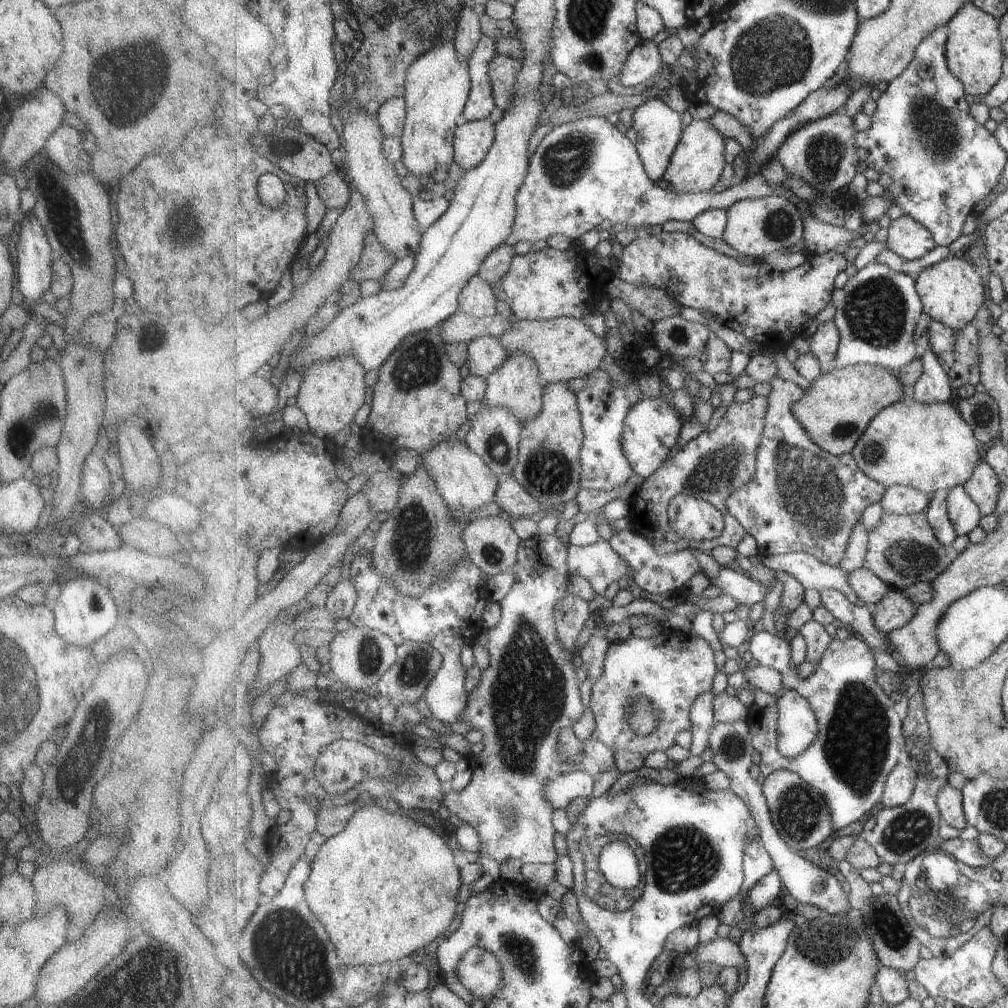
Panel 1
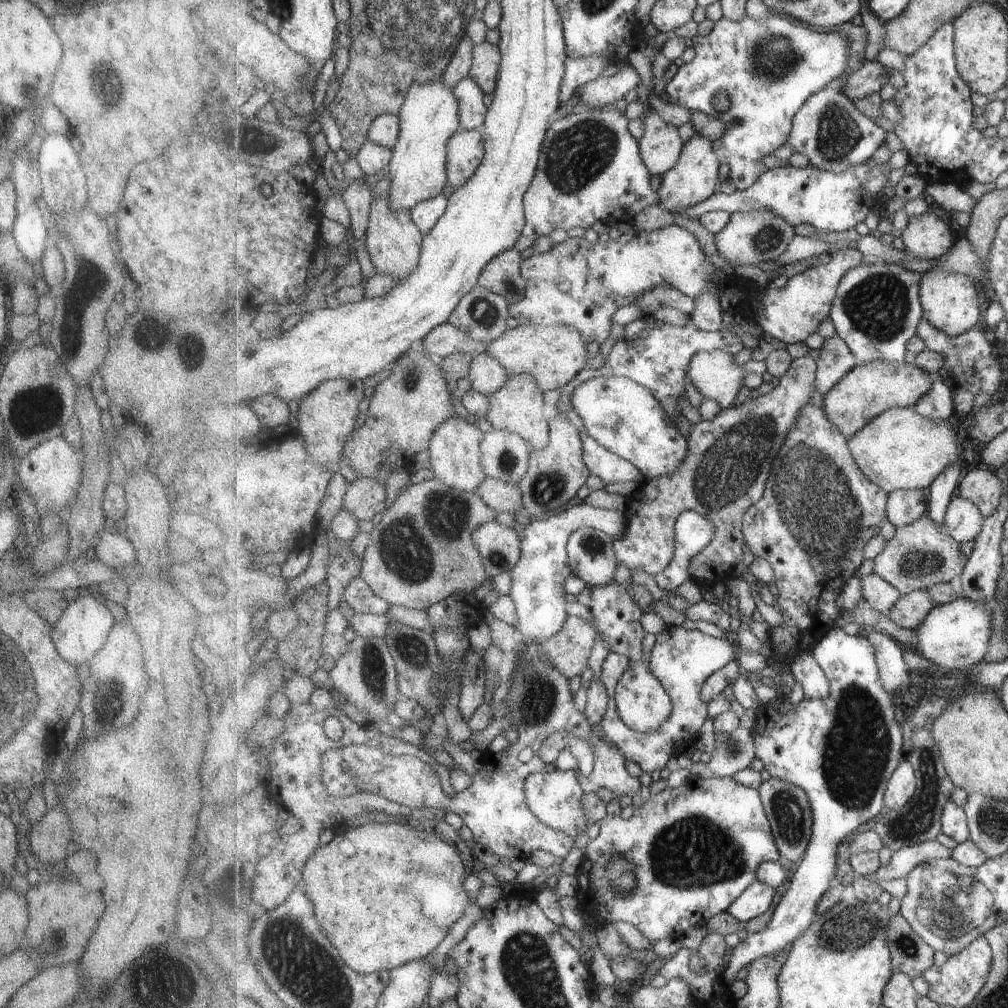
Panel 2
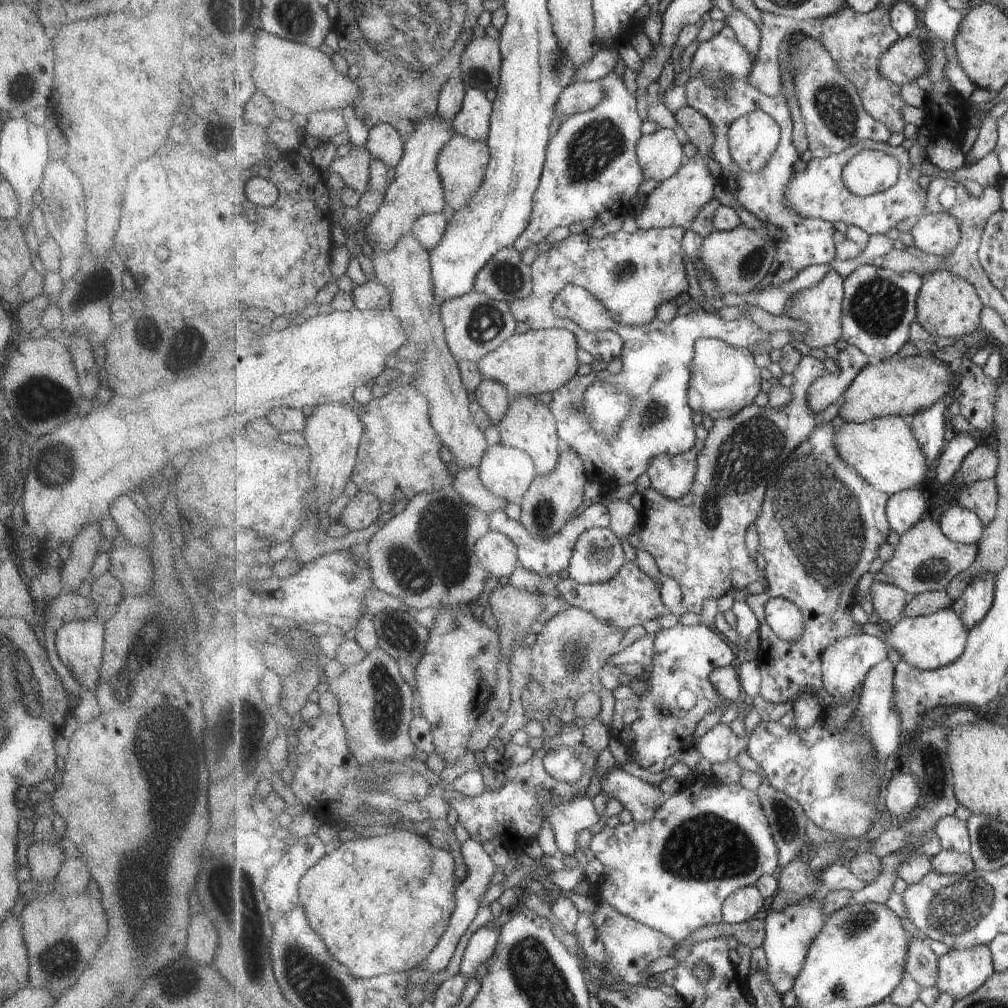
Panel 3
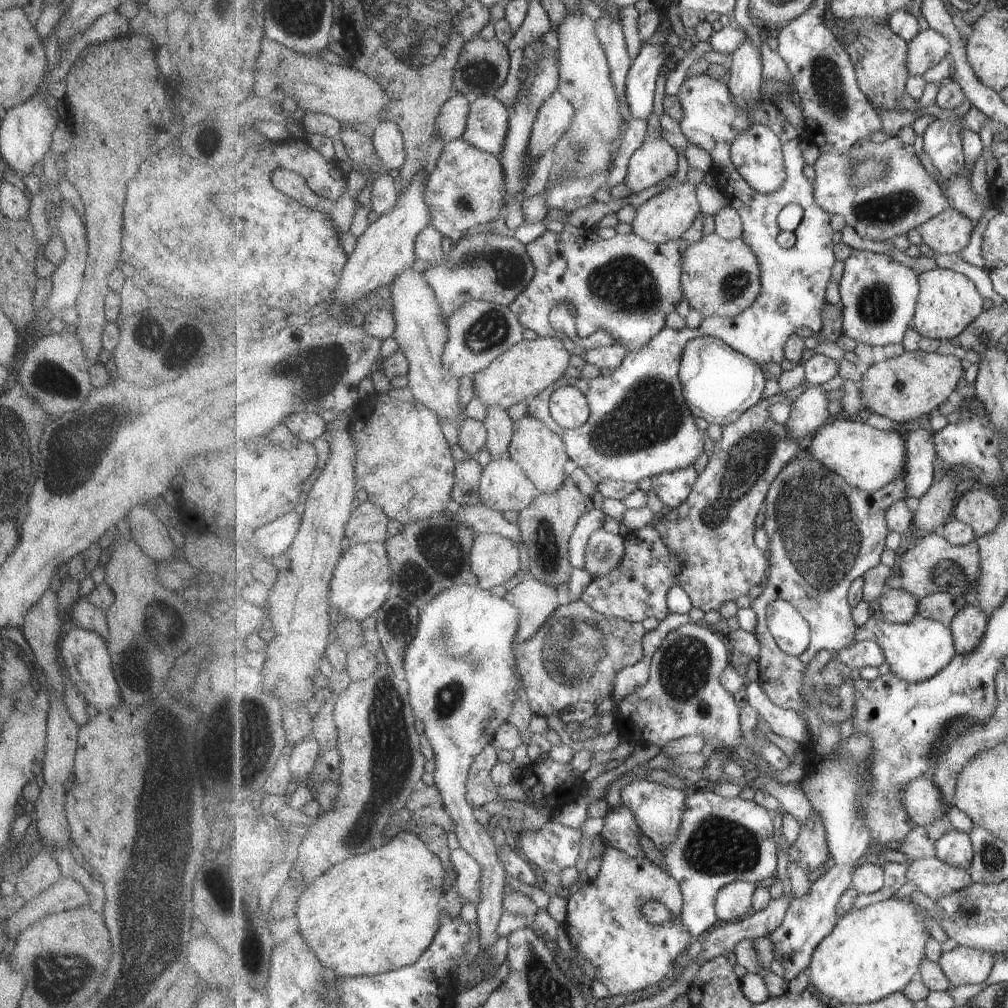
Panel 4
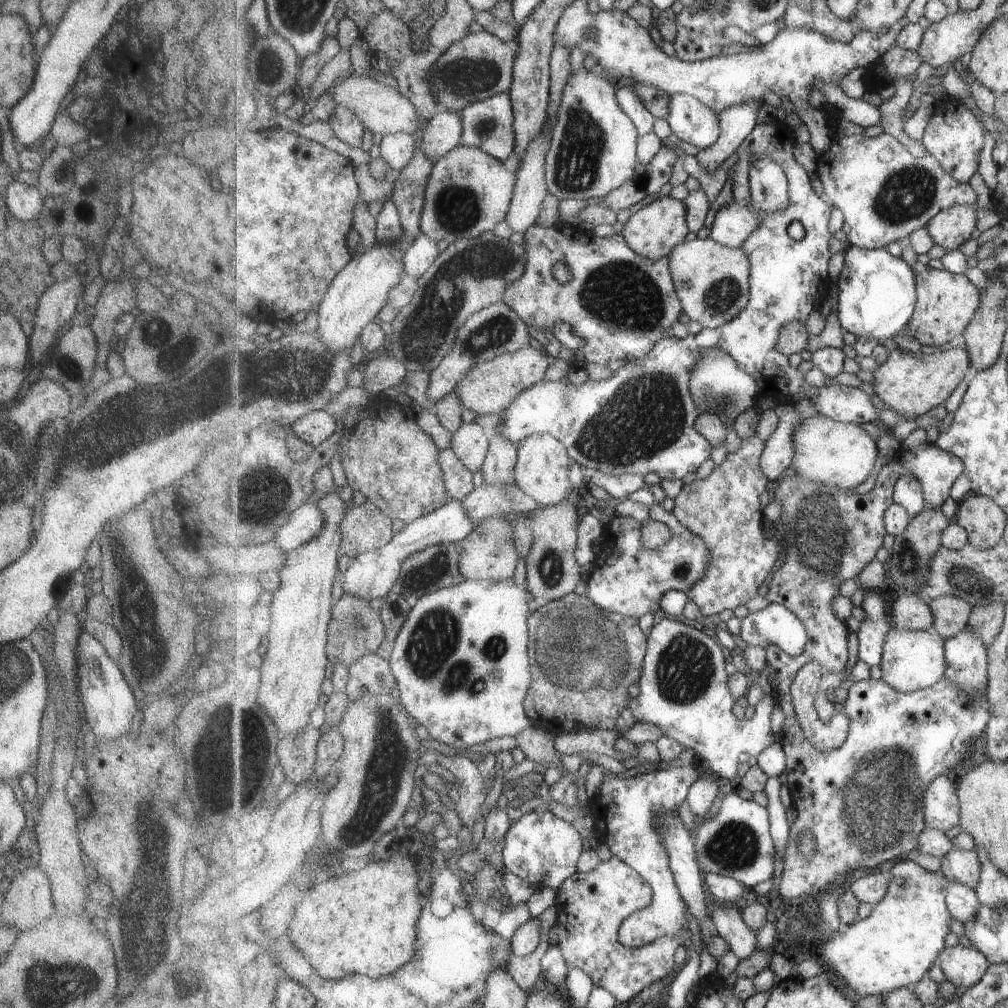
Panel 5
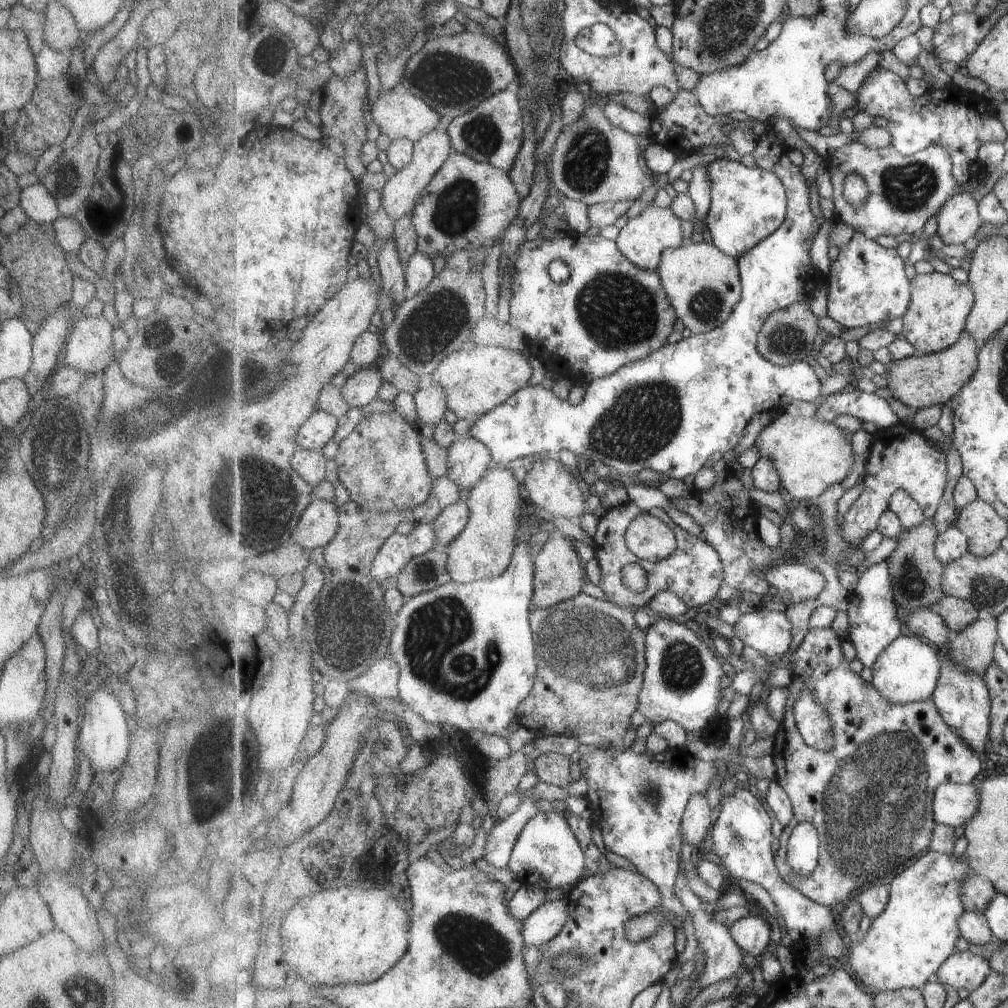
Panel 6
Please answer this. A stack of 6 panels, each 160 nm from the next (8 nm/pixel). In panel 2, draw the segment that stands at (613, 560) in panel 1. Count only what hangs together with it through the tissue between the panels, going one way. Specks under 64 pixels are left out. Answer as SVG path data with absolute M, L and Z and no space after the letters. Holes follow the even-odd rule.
M808 356L794 358L791 368L785 376L780 378L779 384L773 392L756 399L747 399L742 404L731 406L731 409L723 409L715 420L700 420L691 425L687 442L689 452L687 458L681 460L681 466L669 474L669 477L645 479L637 485L637 488L627 495L626 517L627 536L625 540L613 542L613 552L617 556L617 562L626 566L629 571L639 570L647 572L655 577L664 572L669 564L673 563L676 552L676 523L683 510L697 510L703 516L707 516L715 526L715 538L707 548L703 548L691 564L692 579L697 583L713 586L725 583L735 576L736 567L744 560L745 536L743 520L745 512L758 503L764 496L770 474L775 460L779 460L779 454L784 447L784 442L793 430L797 419L800 419L802 410L813 402L813 392L816 390L816 378L818 373L817 361Z

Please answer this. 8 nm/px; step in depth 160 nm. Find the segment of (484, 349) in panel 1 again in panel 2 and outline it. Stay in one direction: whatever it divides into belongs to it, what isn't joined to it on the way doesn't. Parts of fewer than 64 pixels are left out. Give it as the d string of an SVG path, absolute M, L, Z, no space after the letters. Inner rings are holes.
M487 352L473 355L468 379L476 392L483 392L490 398L491 394L495 394L505 386L509 378L509 372L505 370L505 366L499 360L491 358Z

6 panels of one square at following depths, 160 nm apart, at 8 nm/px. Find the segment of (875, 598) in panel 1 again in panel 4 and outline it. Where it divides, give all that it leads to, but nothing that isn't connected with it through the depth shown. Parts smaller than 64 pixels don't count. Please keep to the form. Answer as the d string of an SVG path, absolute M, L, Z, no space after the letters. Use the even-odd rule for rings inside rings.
M886 586L879 599L880 612L890 623L911 623L918 614L919 601L913 593Z

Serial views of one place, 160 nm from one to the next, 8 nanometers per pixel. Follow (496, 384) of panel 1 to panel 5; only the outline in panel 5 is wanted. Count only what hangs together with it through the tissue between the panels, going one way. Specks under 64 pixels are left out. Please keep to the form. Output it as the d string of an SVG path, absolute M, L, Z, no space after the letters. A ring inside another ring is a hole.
M550 434L528 436L523 444L519 444L516 473L513 478L541 507L554 507L567 498L576 496L576 490L569 480L572 461L568 448L554 436Z

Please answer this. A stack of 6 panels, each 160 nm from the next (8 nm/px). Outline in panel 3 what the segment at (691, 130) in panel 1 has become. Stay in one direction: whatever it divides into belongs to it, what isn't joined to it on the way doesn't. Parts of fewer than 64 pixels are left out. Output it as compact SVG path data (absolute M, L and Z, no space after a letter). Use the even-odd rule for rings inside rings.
M700 154L695 155L680 168L676 175L664 180L647 196L643 207L633 216L637 229L651 230L667 227L689 229L695 216L701 212L701 208L713 200L717 184L711 172L707 170L706 158Z

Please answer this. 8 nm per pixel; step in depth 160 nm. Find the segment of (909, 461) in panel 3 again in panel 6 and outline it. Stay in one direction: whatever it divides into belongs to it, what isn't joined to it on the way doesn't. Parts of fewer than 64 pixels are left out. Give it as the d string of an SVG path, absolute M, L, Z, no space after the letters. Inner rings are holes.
M782 412L778 418L773 419L760 432L755 441L755 446L760 448L762 458L770 460L779 471L781 484L785 491L799 500L815 500L819 498L829 486L842 484L850 473L854 463L854 446L849 432L835 426L833 423L823 421L817 417L794 417Z

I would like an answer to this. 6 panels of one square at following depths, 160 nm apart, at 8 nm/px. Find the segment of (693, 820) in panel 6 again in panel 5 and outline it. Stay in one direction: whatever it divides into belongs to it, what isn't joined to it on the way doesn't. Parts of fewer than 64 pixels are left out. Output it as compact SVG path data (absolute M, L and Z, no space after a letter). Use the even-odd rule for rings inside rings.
M709 774L703 779L697 781L691 788L688 794L686 803L689 808L703 820L709 818L715 810L718 800L721 798L719 786L723 780L716 774Z

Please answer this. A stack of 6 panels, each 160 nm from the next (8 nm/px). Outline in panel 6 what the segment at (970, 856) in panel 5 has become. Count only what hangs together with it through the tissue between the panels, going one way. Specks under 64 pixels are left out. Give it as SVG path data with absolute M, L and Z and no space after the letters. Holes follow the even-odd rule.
M973 870L962 879L960 889L966 910L983 914L998 895L998 890L987 877Z

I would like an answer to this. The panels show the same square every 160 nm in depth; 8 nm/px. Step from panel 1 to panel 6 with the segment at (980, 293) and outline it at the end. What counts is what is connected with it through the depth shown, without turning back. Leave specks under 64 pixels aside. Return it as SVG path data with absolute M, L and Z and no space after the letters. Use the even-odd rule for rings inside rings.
M933 271L929 274L917 274L912 278L912 306L902 316L901 337L907 339L923 355L938 353L959 342L966 331L966 320L976 303L976 293L969 283L961 284L953 276Z

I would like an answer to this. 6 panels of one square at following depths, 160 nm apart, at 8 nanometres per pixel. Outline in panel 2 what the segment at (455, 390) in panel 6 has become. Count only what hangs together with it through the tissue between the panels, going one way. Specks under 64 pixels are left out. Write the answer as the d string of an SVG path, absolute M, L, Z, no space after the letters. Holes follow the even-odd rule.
M518 325L508 329L501 338L489 343L487 354L499 360L509 377L517 376L521 372L529 372L537 378L543 393L548 390L562 390L567 384L572 383L581 371L587 366L587 343L583 342L577 328L561 325Z

